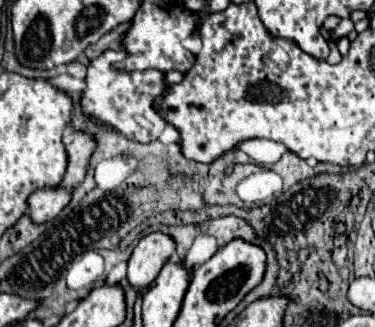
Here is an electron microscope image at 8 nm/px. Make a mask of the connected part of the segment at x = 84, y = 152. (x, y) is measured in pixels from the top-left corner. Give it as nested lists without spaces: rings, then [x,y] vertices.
[[[71,128],[65,130],[63,144],[69,154],[69,164],[67,164],[67,172],[61,184],[65,184],[65,188],[77,188],[87,174],[91,154],[97,144],[95,144],[93,134],[83,132],[83,130],[71,130]]]

